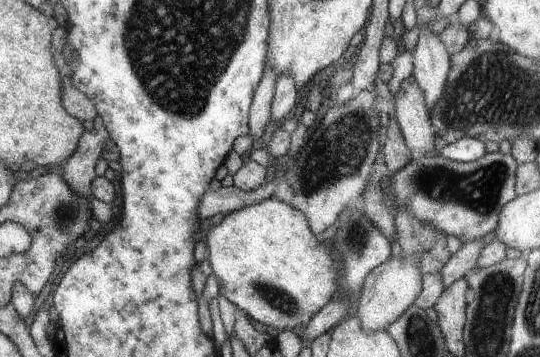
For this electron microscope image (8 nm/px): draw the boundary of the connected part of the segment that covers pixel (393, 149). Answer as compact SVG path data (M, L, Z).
M391 112L388 127L383 131L383 135L384 147L381 154L385 158L384 167L392 175L411 161L411 152L406 148L398 123Z

